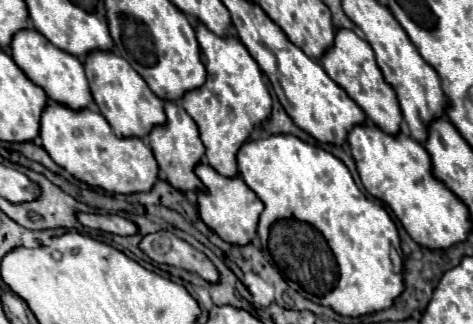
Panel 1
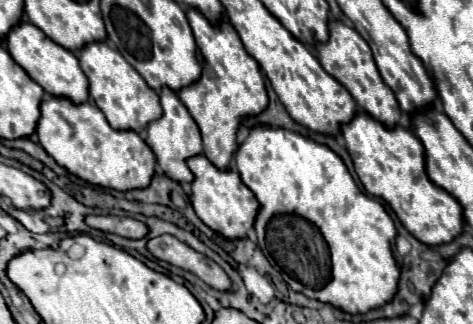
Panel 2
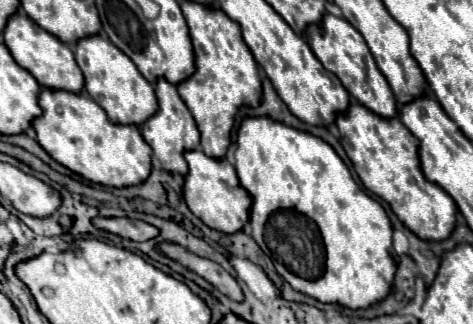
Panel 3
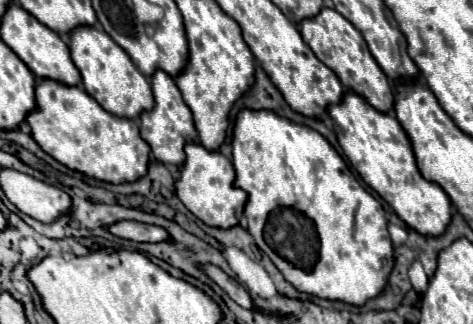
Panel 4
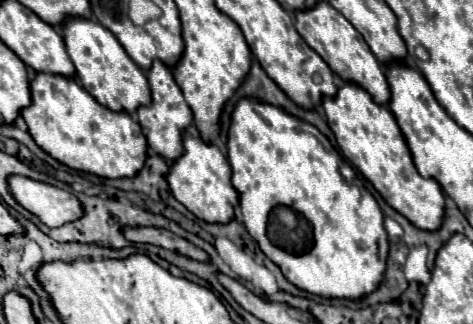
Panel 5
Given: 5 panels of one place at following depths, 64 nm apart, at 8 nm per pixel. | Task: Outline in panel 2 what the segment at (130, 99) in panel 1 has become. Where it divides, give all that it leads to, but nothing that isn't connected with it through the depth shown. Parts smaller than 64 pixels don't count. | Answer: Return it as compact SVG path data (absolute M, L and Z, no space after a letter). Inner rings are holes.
M94 42L78 52L78 60L90 82L90 96L112 128L132 128L132 132L142 132L152 120L156 120L156 116L160 116L160 96L122 58L120 52L104 42Z

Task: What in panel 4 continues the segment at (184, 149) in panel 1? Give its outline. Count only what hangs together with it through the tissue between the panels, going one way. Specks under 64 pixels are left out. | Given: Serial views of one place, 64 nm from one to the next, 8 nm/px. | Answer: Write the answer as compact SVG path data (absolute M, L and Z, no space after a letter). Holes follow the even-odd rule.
M158 70L152 76L152 90L154 90L156 106L150 112L144 112L140 116L140 134L144 136L148 146L152 148L152 154L154 154L156 160L160 160L162 164L182 166L184 158L186 158L184 156L186 142L194 142L198 138L196 128L194 128L194 120L192 120L192 112L184 104L178 86L174 84L174 80L166 72Z

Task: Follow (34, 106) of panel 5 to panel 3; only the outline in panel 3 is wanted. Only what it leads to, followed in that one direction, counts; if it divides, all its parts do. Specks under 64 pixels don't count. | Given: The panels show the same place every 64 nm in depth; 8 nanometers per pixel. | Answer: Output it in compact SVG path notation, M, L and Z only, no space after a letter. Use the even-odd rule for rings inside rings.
M48 90L40 94L42 116L32 122L38 144L62 166L74 174L112 188L142 184L152 170L152 148L140 136L136 126L112 124L106 112L86 94L66 90Z

